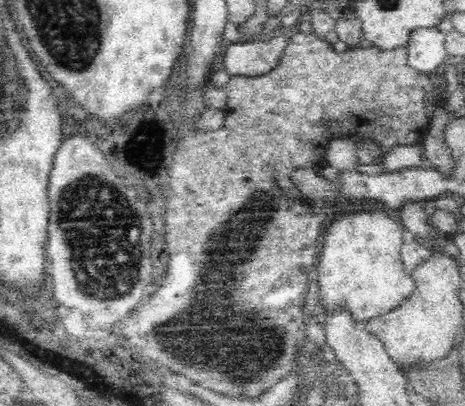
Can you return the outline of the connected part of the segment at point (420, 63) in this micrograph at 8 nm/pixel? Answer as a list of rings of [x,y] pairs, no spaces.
[[[437,28],[414,30],[406,47],[408,66],[414,68],[418,73],[434,72],[448,58],[445,49],[445,35]]]

